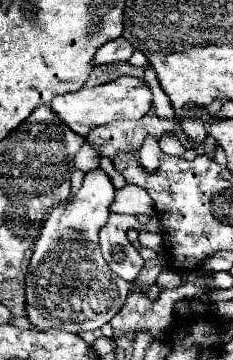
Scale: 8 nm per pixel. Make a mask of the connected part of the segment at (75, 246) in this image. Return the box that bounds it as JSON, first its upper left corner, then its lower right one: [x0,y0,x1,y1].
[26,167,132,333]

